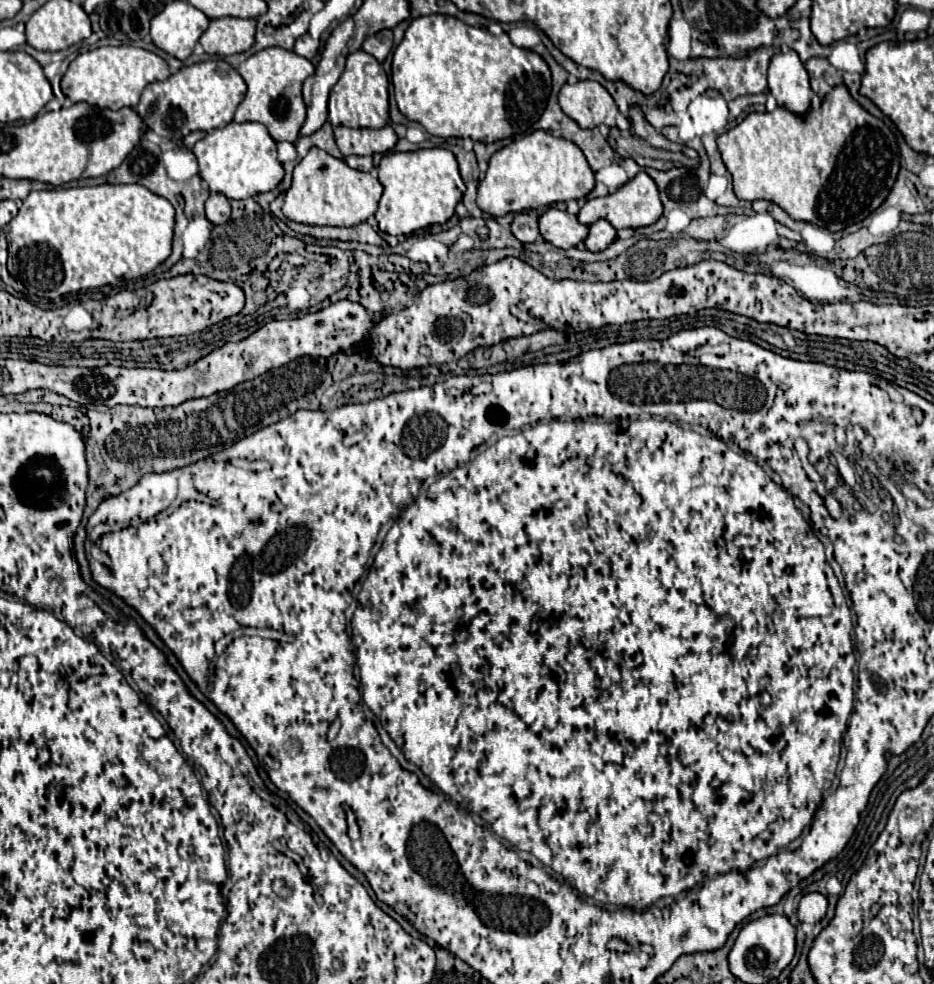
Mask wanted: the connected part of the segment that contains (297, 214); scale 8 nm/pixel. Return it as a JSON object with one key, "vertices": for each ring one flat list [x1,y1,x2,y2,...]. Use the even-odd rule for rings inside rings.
{"vertices":[[312,147,308,155,294,167,292,185,286,191,282,213,298,223,306,225,336,225,352,227,366,221,376,213,382,185,377,179,377,168,362,173,346,165,342,159,334,159,326,151]]}

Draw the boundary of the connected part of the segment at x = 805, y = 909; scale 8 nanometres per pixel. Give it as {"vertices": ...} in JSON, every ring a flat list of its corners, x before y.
{"vertices":[[808,893,800,899,800,905,798,905,798,919,800,923,806,923,806,925,816,925,824,919,826,915,826,909,828,909,828,901,824,895,820,893]]}

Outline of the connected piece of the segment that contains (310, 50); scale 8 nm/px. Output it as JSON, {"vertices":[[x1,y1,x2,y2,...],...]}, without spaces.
{"vertices":[[306,33,306,35,302,35,300,39,296,39,294,53,300,55,300,57,306,57,306,59,312,59,312,57,318,53,318,45,320,45,320,41,312,39,312,37]]}

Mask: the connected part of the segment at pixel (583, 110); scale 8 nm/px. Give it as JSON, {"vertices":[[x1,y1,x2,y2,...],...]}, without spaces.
{"vertices":[[578,81,574,85,566,83,560,89,558,103,562,111,584,129,594,129,598,125,616,125,621,131,630,129,629,120,618,114,610,93,596,81]]}

